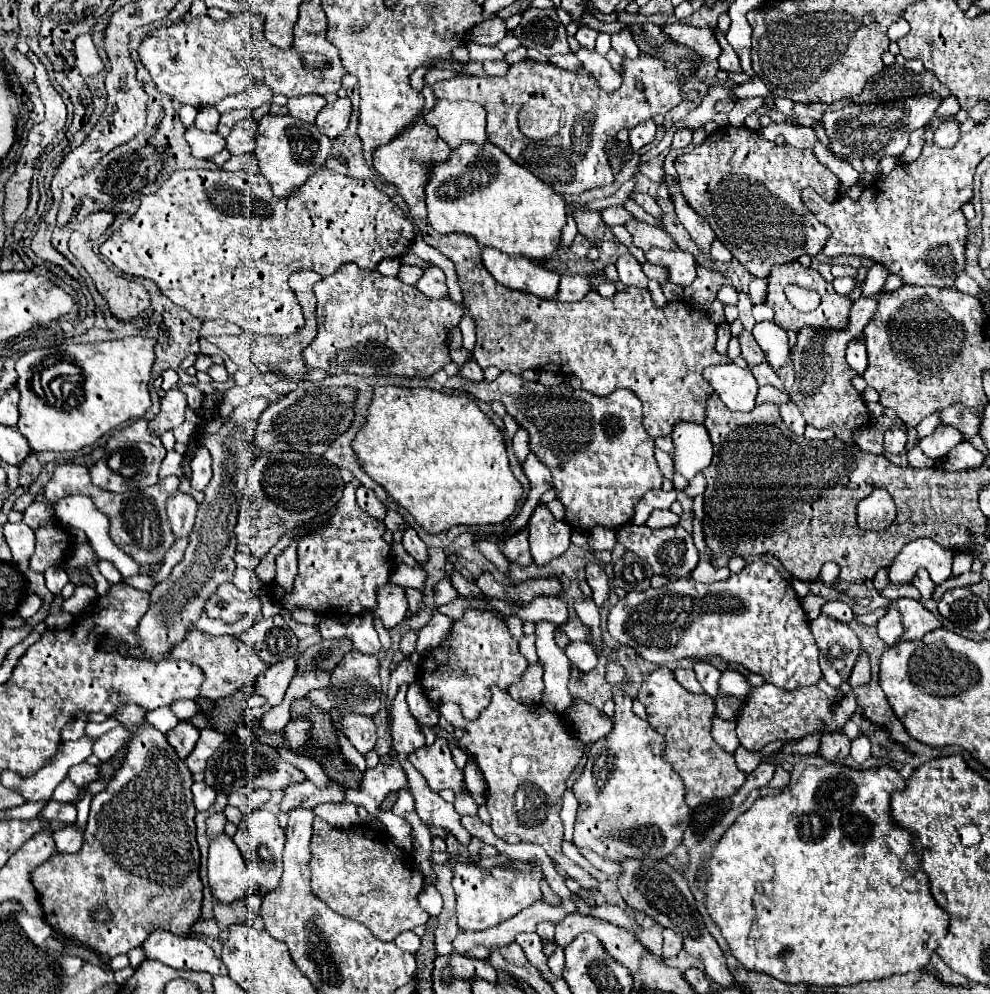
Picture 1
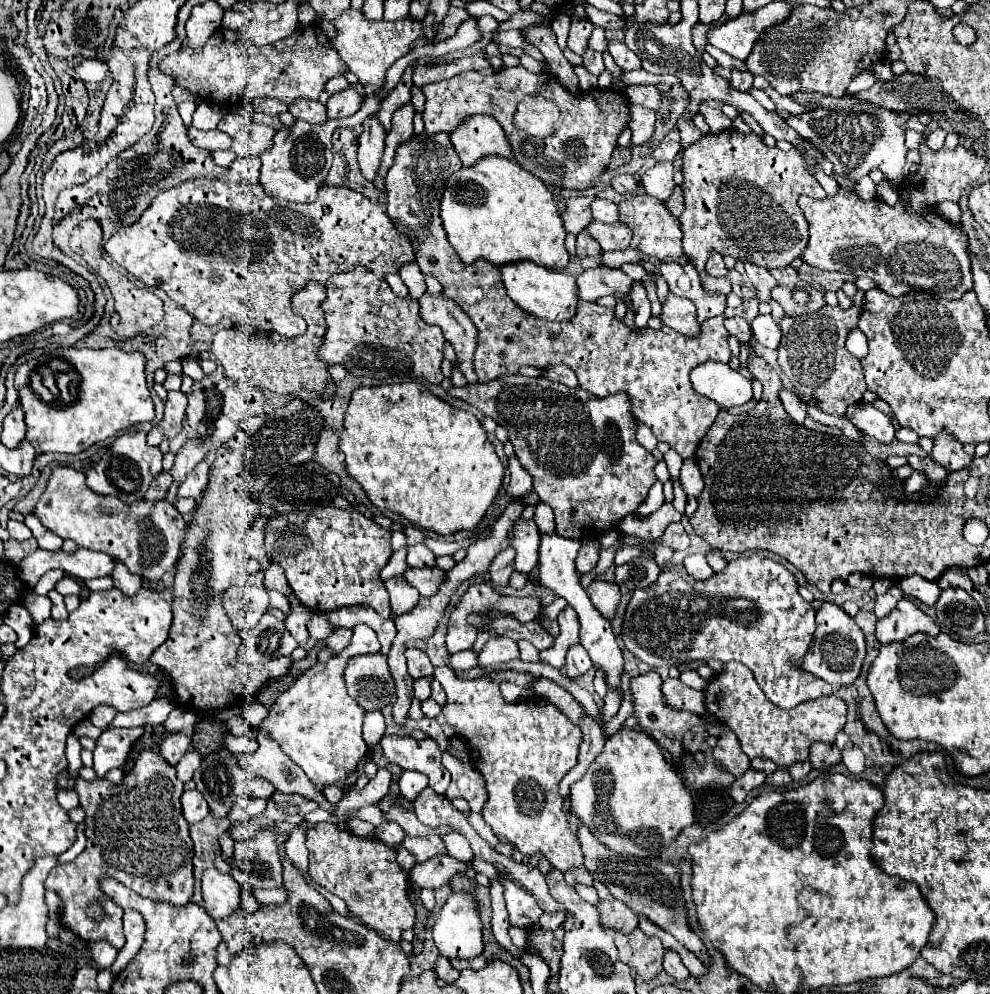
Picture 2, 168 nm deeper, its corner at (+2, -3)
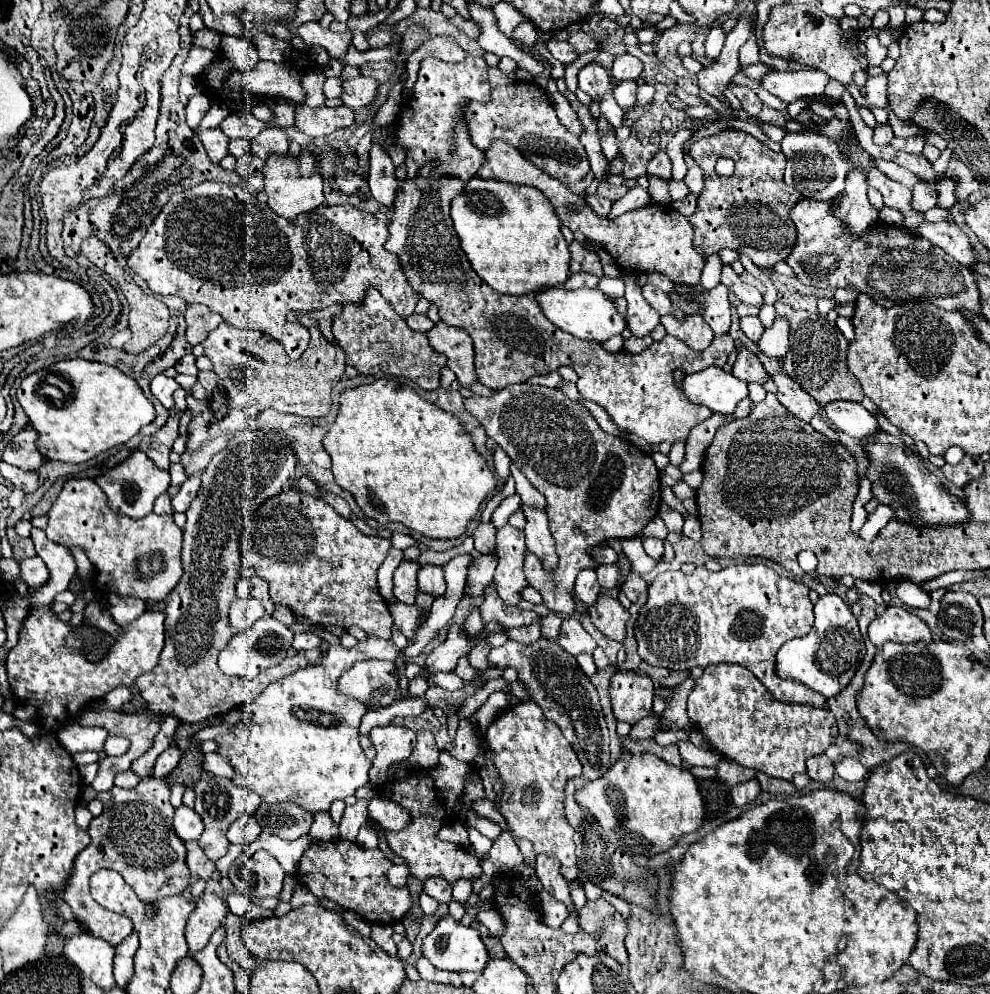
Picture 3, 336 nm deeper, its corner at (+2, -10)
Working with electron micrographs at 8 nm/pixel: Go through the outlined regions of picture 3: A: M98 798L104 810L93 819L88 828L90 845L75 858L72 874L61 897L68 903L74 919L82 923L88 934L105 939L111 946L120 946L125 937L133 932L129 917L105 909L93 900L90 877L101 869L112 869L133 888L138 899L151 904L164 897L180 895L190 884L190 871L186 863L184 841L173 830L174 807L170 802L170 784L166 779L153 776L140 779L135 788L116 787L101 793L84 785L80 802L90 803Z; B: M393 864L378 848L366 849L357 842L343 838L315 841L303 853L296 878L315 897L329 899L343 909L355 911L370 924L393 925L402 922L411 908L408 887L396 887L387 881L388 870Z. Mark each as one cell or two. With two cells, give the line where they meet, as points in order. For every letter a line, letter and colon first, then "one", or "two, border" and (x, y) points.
A: one
B: one

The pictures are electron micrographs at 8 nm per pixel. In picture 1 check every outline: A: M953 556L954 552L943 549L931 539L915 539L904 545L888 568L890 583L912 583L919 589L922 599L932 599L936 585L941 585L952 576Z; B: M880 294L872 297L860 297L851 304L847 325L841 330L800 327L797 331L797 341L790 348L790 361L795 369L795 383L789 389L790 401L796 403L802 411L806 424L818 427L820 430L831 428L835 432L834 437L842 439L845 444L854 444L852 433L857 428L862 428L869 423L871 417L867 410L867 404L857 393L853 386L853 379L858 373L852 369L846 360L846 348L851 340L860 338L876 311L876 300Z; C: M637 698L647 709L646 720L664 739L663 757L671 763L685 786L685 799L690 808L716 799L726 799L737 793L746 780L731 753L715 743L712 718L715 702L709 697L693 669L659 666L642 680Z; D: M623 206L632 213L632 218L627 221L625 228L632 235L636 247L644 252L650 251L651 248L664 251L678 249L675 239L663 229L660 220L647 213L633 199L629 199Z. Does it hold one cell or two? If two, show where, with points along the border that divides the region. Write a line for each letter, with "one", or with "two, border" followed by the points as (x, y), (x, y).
A: two, border (912, 582), (914, 574), (922, 567), (935, 585)
B: one
C: two, border (672, 669), (671, 672), (674, 678), (683, 687), (692, 693), (703, 693)
D: two, border (632, 216), (647, 222), (661, 227)

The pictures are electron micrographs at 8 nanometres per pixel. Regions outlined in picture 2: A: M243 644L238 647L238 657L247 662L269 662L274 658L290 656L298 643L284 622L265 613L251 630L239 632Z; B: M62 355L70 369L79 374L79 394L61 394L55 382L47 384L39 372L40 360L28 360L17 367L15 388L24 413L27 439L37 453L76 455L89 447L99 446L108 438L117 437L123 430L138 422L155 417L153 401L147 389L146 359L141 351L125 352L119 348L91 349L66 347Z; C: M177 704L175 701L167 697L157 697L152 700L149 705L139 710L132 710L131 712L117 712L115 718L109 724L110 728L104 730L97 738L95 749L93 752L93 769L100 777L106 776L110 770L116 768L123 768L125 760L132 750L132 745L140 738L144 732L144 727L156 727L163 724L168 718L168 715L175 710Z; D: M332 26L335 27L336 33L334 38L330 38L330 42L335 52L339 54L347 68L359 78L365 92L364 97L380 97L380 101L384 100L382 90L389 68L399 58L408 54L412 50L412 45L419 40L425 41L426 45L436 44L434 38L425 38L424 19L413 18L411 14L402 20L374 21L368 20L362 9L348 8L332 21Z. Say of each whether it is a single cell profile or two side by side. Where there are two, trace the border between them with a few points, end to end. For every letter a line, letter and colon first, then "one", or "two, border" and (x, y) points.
A: one
B: one
C: two, border (110, 728), (112, 726), (141, 726), (143, 728)
D: one

